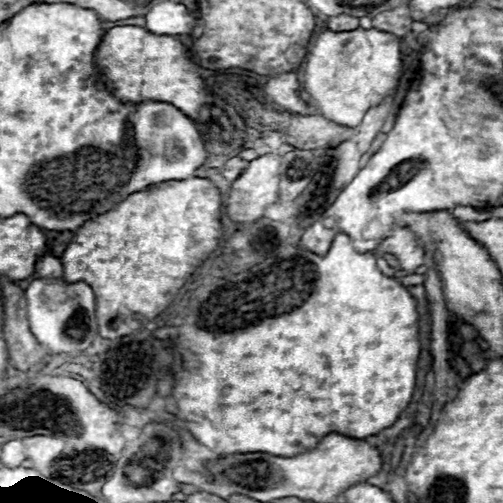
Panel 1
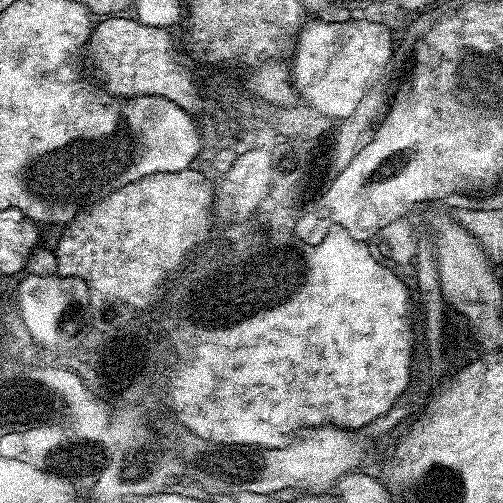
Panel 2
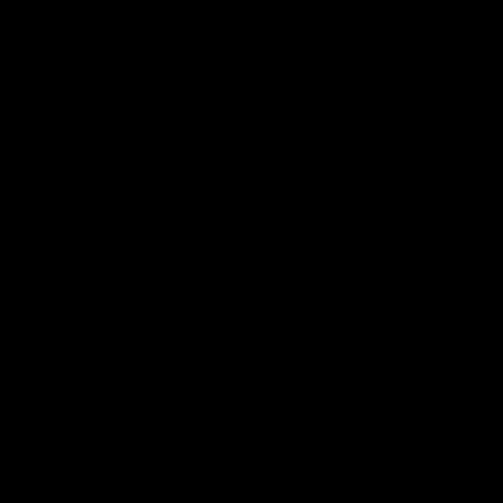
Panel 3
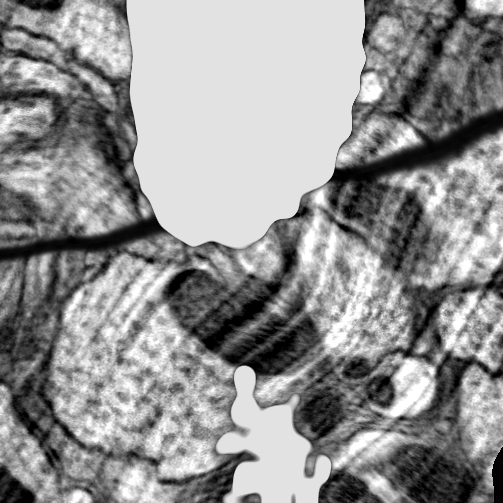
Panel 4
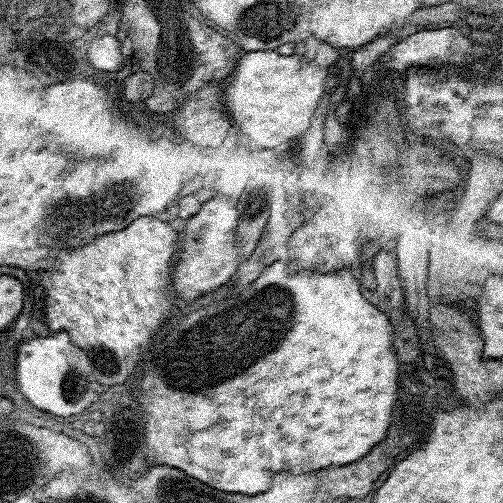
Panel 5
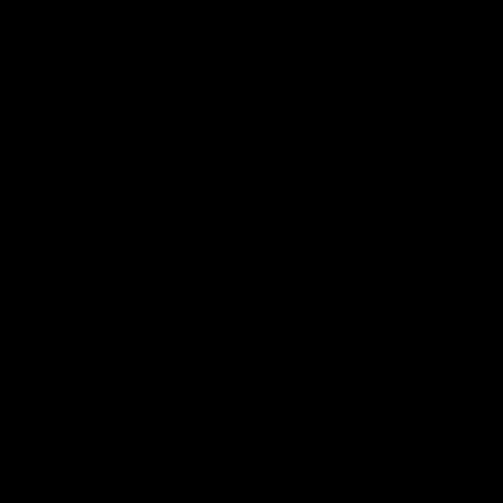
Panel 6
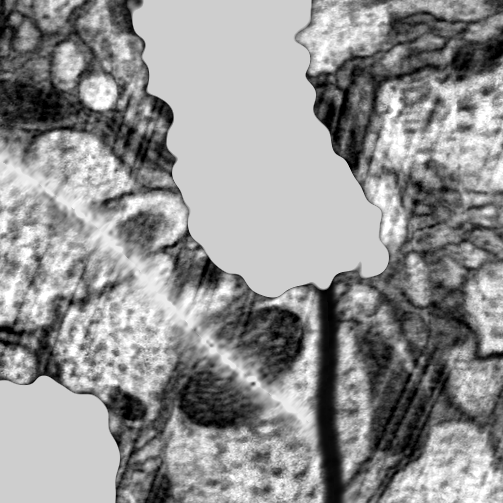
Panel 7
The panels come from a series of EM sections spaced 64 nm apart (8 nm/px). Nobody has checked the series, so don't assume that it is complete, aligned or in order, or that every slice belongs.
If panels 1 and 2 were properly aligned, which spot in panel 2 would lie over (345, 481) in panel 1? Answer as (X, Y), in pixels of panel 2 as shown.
(341, 471)

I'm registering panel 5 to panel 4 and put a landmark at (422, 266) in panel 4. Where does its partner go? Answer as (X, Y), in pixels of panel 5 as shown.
(40, 253)

